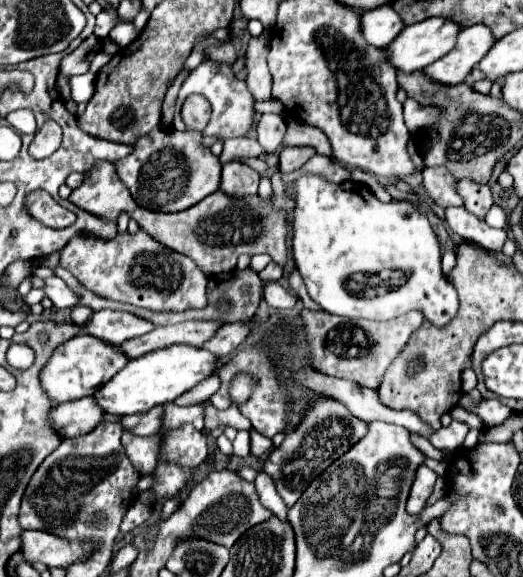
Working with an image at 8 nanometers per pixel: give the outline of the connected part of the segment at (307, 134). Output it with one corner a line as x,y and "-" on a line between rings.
286,118
286,122
288,122
288,132
284,136
282,146
314,146
318,154
326,156
332,154
328,138
318,128
312,128
304,122
296,122
290,118

